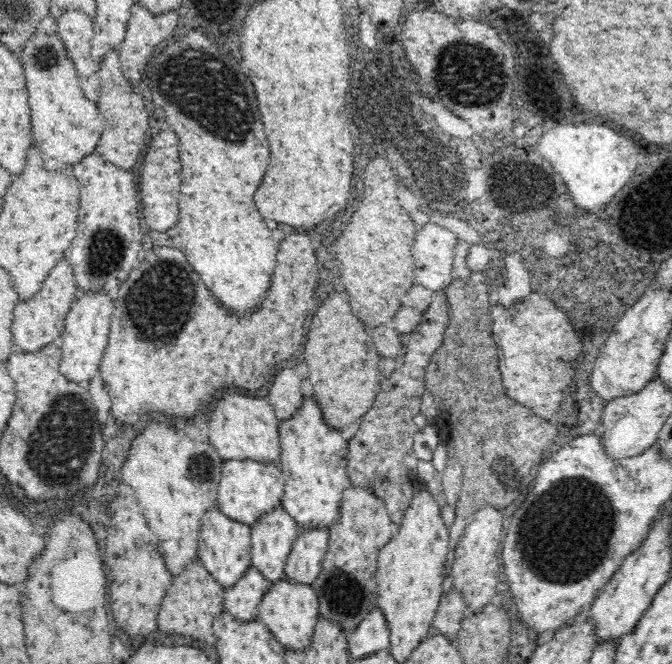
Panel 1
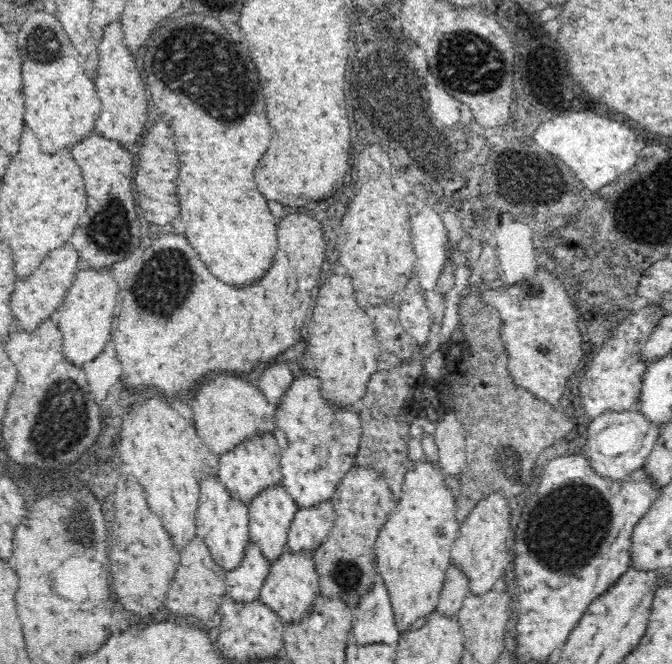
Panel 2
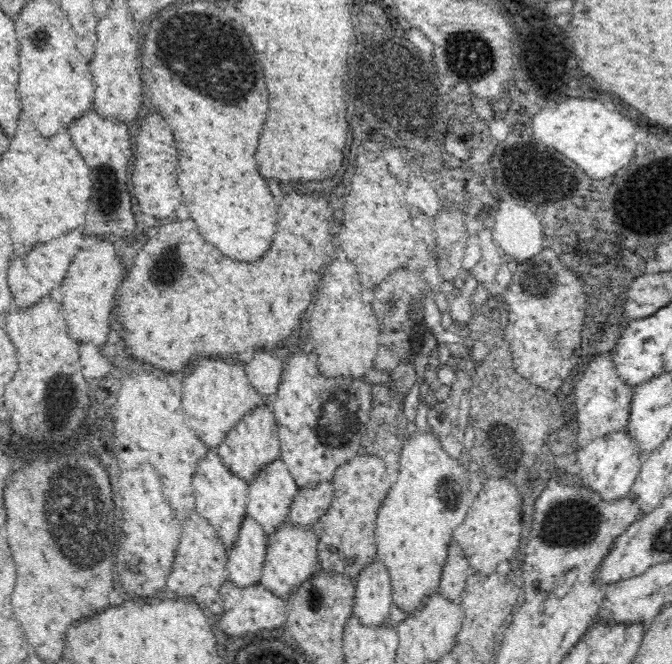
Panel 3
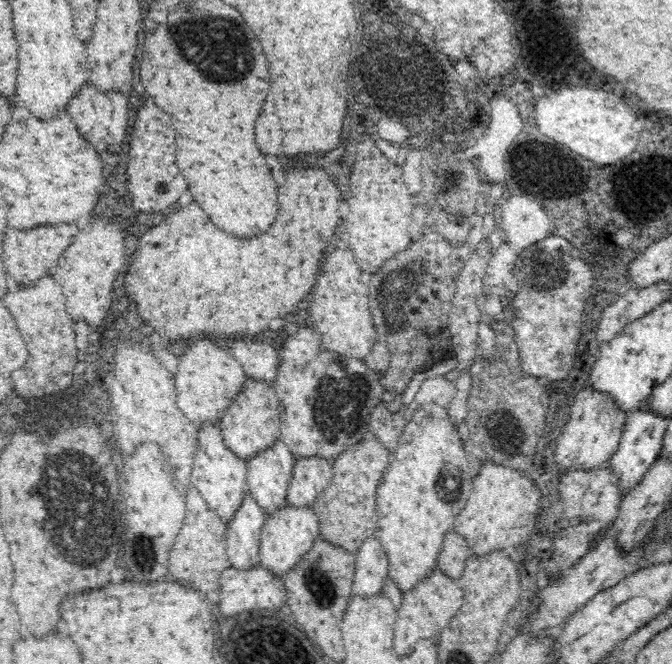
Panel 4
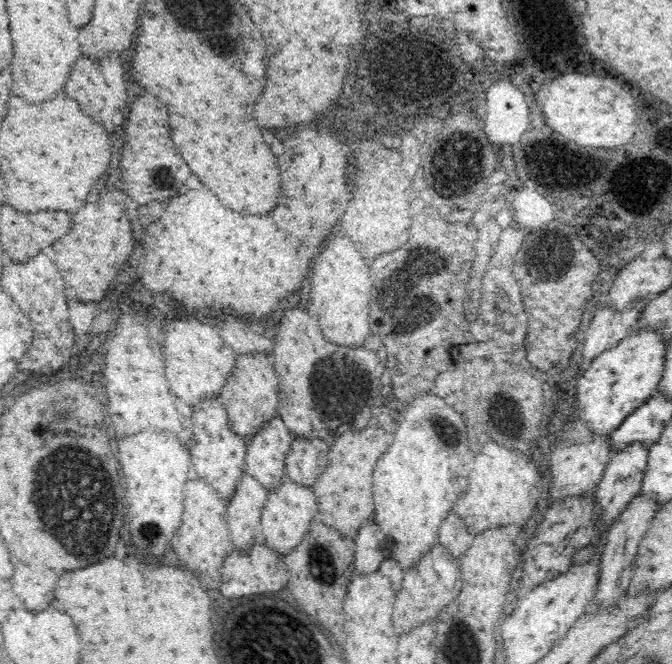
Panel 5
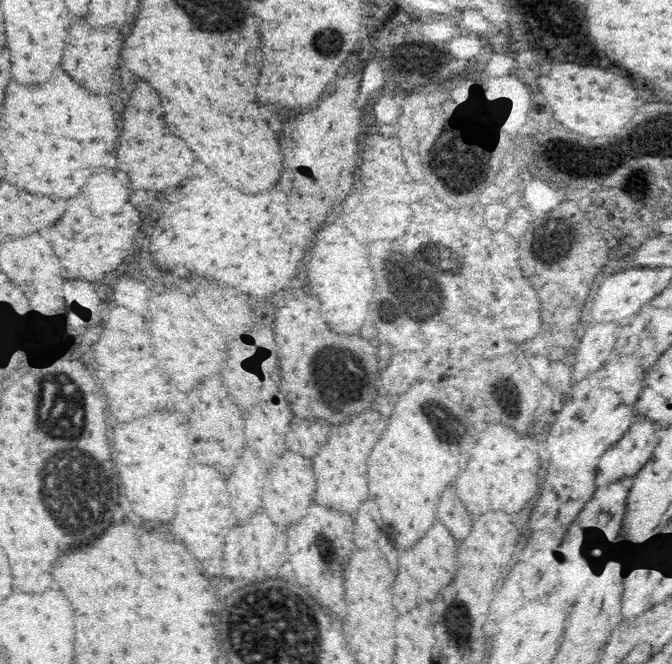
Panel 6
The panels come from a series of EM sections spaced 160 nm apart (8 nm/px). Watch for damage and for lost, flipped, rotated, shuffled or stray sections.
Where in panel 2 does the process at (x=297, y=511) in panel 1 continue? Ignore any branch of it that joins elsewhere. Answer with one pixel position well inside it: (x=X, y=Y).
(x=319, y=440)

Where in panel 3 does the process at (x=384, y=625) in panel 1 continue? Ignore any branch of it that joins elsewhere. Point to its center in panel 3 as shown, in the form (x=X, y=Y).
(x=373, y=598)

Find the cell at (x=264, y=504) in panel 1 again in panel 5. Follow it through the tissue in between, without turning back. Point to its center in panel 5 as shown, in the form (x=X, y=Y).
(x=251, y=394)

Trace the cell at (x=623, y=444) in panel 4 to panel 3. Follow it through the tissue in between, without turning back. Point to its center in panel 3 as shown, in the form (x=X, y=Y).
(x=653, y=414)

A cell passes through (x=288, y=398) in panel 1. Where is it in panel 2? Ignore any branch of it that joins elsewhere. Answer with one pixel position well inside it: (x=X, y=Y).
(x=272, y=381)

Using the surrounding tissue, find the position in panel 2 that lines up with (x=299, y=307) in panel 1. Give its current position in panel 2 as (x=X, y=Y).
(x=299, y=307)

